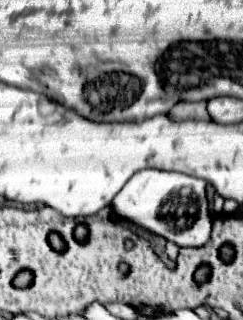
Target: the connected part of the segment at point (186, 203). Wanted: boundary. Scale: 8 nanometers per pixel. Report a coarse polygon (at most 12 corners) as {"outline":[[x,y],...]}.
{"outline":[[138,171],[116,217],[178,247],[202,247],[212,219],[206,181]]}

